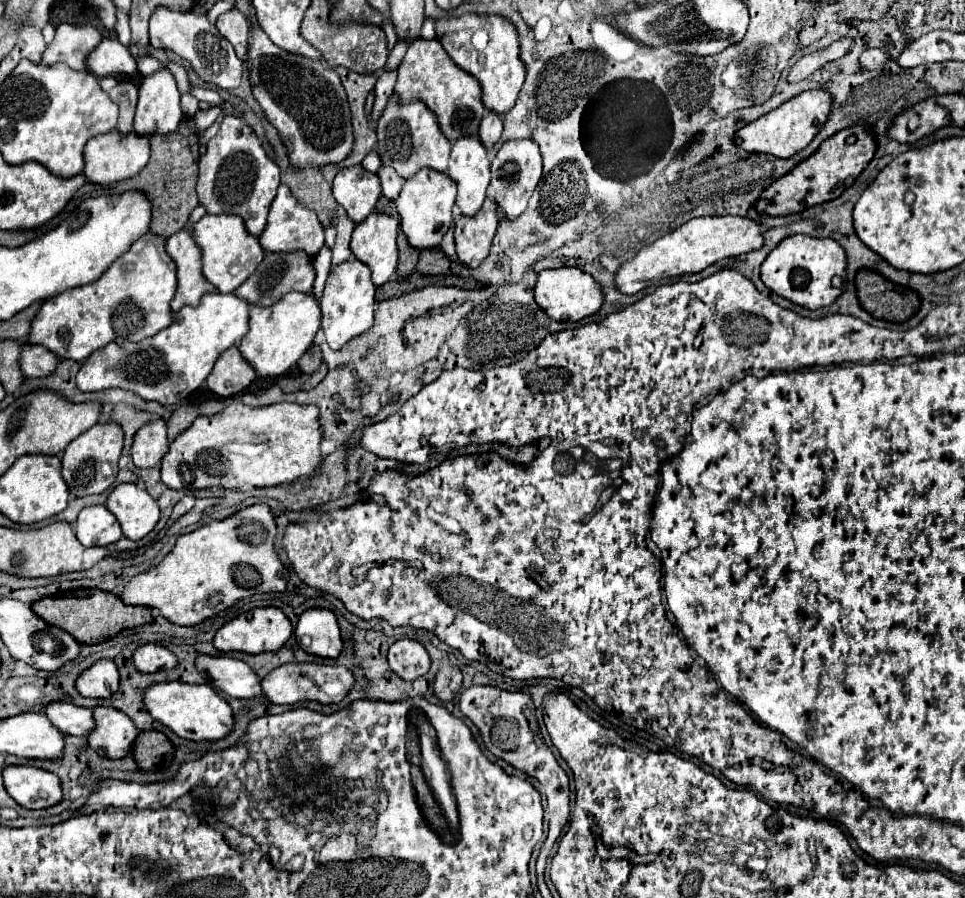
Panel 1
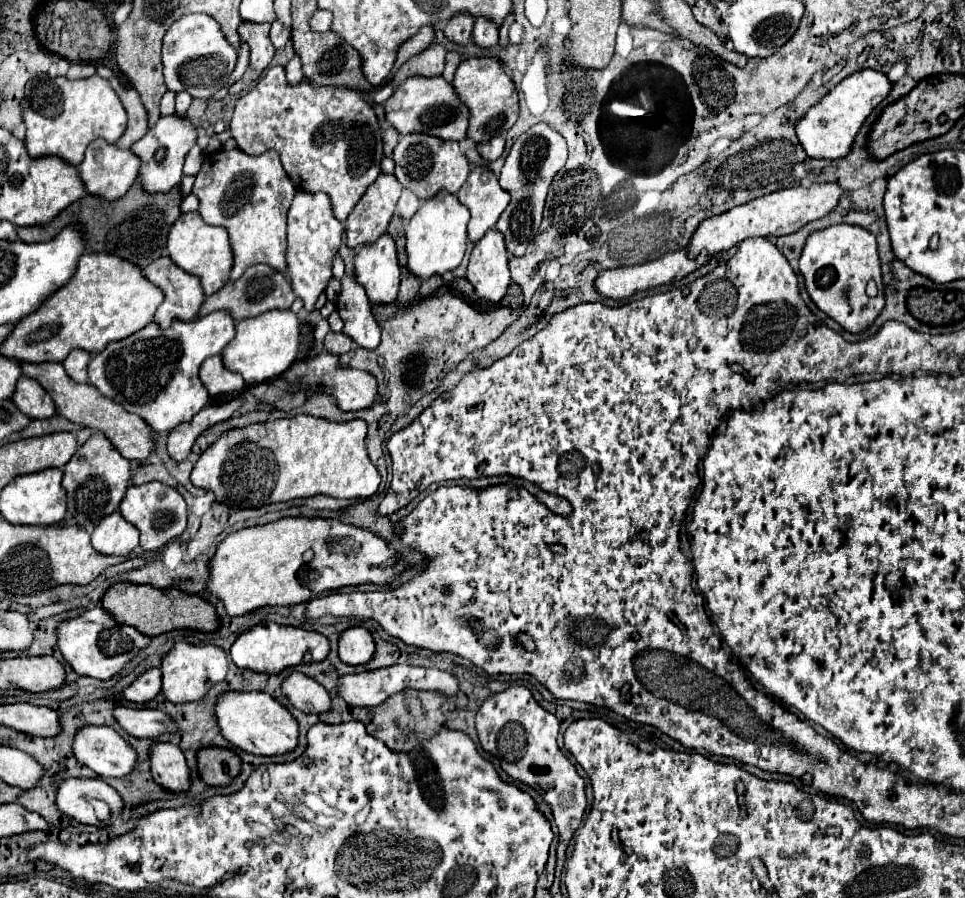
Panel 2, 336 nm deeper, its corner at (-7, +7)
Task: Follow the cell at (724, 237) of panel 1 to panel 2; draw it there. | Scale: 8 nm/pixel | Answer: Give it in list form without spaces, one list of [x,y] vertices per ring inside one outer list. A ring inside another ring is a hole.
[[[812,184],[808,188],[790,188],[790,190],[778,190],[760,198],[754,198],[742,206],[736,206],[724,214],[706,218],[704,222],[698,224],[698,228],[694,230],[692,238],[686,244],[686,256],[690,260],[696,260],[700,256],[700,252],[708,252],[708,256],[714,256],[722,250],[728,250],[732,246],[736,246],[738,242],[746,240],[746,238],[770,238],[770,236],[784,236],[784,234],[792,234],[796,230],[800,230],[804,224],[818,220],[822,216],[826,216],[836,204],[838,198],[842,196],[842,188],[836,184]]]

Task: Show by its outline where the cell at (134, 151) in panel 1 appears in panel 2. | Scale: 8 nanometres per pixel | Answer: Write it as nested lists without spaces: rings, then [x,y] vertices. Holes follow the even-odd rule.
[[[98,138],[94,140],[88,148],[86,148],[86,156],[82,166],[78,166],[80,170],[80,178],[86,186],[86,190],[90,194],[98,194],[98,196],[106,196],[106,200],[118,200],[120,196],[124,196],[128,192],[128,188],[134,184],[134,180],[138,178],[138,170],[140,170],[140,158],[134,156],[132,150],[122,150],[116,148],[114,144],[108,144],[106,140]]]

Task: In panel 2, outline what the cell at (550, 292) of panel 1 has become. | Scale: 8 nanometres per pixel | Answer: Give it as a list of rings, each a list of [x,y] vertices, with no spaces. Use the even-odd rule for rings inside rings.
[[[678,250],[678,252],[666,254],[666,256],[658,258],[658,260],[646,262],[642,266],[622,266],[622,268],[612,268],[612,270],[602,270],[594,280],[594,288],[596,288],[598,294],[602,294],[602,296],[606,296],[610,300],[624,300],[624,298],[634,296],[636,292],[650,290],[650,288],[656,288],[656,286],[662,286],[662,284],[672,284],[676,280],[682,280],[684,276],[694,272],[696,268],[698,268],[698,264],[688,260],[684,250]]]

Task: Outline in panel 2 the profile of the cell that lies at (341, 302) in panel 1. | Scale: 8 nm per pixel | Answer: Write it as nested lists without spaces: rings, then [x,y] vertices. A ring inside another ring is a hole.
[[[344,274],[340,280],[340,294],[336,308],[344,320],[344,334],[348,334],[362,348],[376,348],[380,344],[380,326],[372,316],[370,300],[366,300],[364,288],[358,284],[354,274]]]

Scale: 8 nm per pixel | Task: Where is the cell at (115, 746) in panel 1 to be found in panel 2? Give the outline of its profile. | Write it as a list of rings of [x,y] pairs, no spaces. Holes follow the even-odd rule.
[[[154,742],[148,748],[150,756],[150,772],[156,784],[166,790],[182,792],[190,786],[190,770],[186,766],[186,758],[176,744],[170,742]]]

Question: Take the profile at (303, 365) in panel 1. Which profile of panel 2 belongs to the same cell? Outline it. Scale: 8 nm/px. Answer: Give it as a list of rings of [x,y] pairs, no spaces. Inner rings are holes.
[[[328,332],[322,346],[324,346],[326,352],[330,352],[330,354],[334,354],[334,356],[342,356],[342,354],[354,350],[352,338],[346,336],[346,334],[342,334],[342,332],[338,332],[338,334],[336,334],[336,332]]]

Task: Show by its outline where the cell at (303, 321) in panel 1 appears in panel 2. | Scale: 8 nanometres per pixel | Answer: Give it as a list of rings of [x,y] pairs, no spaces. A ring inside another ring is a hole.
[[[268,310],[262,316],[236,322],[234,340],[222,350],[224,366],[242,374],[248,386],[282,376],[296,360],[300,344],[300,320],[292,310]]]

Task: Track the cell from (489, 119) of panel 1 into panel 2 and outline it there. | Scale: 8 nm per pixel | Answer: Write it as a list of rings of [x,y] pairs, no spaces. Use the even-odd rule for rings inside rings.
[[[494,136],[494,138],[488,140],[488,142],[480,142],[480,144],[476,146],[476,150],[478,150],[478,154],[480,154],[484,160],[494,162],[494,160],[498,160],[498,158],[502,156],[502,152],[504,152],[504,138],[502,138],[502,136]]]

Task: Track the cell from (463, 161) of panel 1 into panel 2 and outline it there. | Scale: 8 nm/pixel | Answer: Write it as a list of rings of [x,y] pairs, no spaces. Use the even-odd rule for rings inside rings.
[[[474,166],[458,192],[458,200],[470,210],[468,238],[476,242],[486,234],[486,230],[494,228],[510,196],[500,188],[498,178],[490,168]]]

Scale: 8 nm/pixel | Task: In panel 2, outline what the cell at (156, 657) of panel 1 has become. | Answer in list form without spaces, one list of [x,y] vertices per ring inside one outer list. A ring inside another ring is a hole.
[[[176,642],[160,662],[162,670],[162,694],[170,702],[194,702],[200,700],[216,682],[222,682],[228,672],[228,654],[218,646],[196,646],[188,642]]]

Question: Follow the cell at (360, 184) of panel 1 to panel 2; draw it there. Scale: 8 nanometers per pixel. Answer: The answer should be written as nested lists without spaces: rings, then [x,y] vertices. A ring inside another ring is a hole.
[[[380,174],[376,178],[374,184],[370,184],[370,188],[364,192],[364,196],[358,200],[358,204],[354,206],[354,210],[350,212],[348,220],[346,220],[346,244],[350,248],[356,248],[356,246],[364,246],[364,244],[370,244],[374,242],[380,234],[386,232],[388,228],[388,222],[390,218],[394,216],[394,210],[396,210],[396,202],[398,202],[398,188],[402,188],[396,180],[394,174]]]

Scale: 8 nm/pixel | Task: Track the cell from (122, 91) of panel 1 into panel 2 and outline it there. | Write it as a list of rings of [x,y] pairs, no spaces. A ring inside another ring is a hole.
[[[116,76],[110,78],[114,92],[120,96],[126,112],[128,112],[128,126],[122,138],[116,142],[118,148],[130,148],[136,140],[140,140],[148,132],[148,112],[140,100],[140,94],[132,86],[124,86]]]

